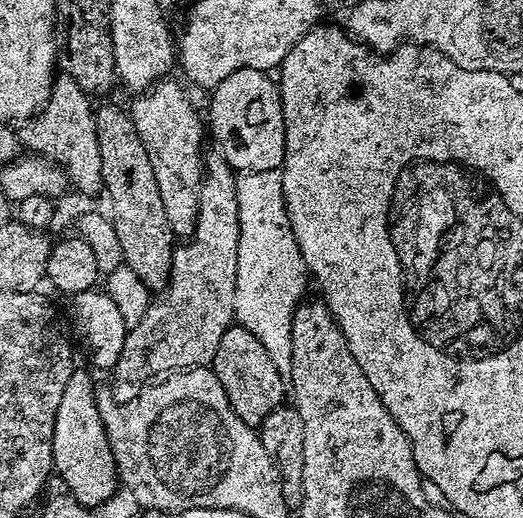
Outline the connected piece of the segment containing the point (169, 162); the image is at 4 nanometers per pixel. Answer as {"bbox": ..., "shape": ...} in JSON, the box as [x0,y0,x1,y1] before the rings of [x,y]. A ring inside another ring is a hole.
{"bbox":[128,81,204,236],"shape":[[[170,81],[155,82],[151,89],[139,93],[135,97],[138,99],[128,106],[128,113],[132,124],[136,124],[140,144],[144,144],[144,152],[148,152],[148,164],[152,164],[152,172],[156,172],[156,184],[160,184],[160,196],[164,200],[164,212],[168,215],[168,224],[173,228],[175,235],[189,236],[194,233],[194,225],[198,219],[198,201],[204,169],[204,153],[202,154],[204,118],[203,115],[202,118],[198,115],[198,110],[190,103],[189,96],[176,83]]]}

